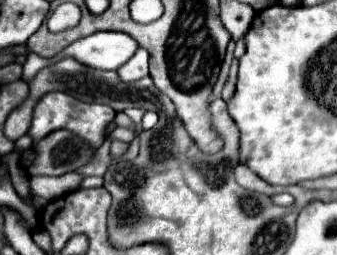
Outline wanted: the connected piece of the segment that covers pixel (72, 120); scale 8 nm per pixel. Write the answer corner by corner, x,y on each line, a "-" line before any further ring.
52,91
52,93
46,93
38,101
38,105
34,107
34,119
32,119
32,127
30,127
28,135
34,141
38,141
38,139
42,139
44,135
48,135
54,129
68,129
68,131
80,135
84,141
88,141
94,149
98,149
104,143
106,125
114,121
114,115
116,115
116,111
112,107
108,107
108,105
90,105
90,103
82,103
82,101
74,99
68,93

